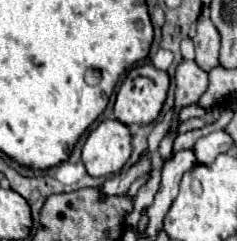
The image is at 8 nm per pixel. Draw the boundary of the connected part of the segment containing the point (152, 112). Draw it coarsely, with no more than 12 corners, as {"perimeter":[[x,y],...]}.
{"perimeter":[[132,68],[116,94],[116,120],[154,122],[170,78]]}

